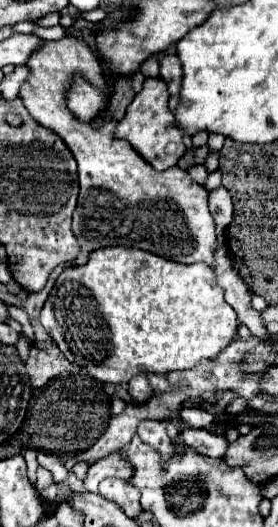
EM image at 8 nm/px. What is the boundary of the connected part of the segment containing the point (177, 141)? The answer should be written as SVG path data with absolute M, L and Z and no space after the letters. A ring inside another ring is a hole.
M161 77L145 79L143 89L137 93L137 97L127 107L125 117L119 121L117 137L127 139L133 145L133 149L139 155L143 155L143 159L151 163L157 171L173 167L185 153L181 129L177 129L173 111L169 111L169 89L165 89L165 81L161 81Z

